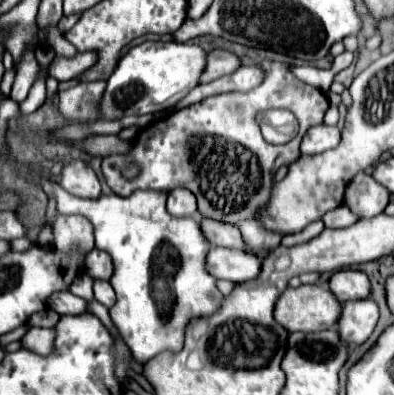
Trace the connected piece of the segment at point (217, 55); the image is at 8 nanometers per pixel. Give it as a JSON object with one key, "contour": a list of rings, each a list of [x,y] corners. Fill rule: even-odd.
{"contour":[[[212,50],[208,54],[208,66],[206,66],[206,72],[202,74],[202,82],[212,82],[216,78],[222,78],[226,74],[232,74],[240,68],[240,58],[234,54],[234,52],[228,52],[228,50]]]}

